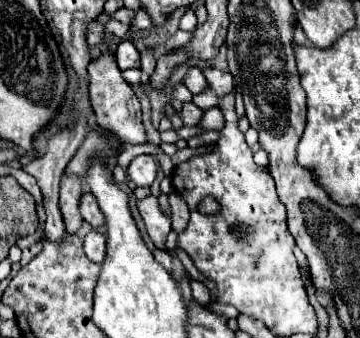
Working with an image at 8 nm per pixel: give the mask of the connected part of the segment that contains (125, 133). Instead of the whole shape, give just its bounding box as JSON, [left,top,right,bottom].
[87,50,145,144]

